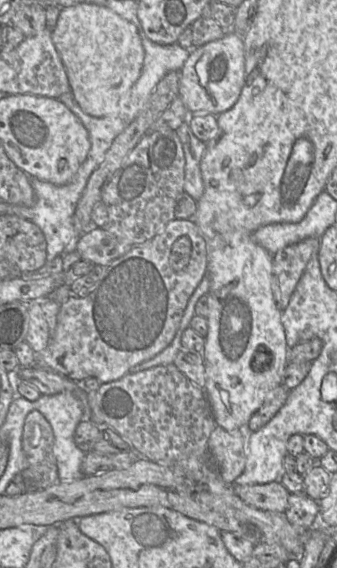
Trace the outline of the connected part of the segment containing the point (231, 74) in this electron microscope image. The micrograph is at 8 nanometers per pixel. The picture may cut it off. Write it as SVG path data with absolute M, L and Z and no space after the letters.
M227 31L219 40L190 49L189 57L179 73L178 96L190 114L218 116L230 110L238 101L245 83L244 39L233 31Z

